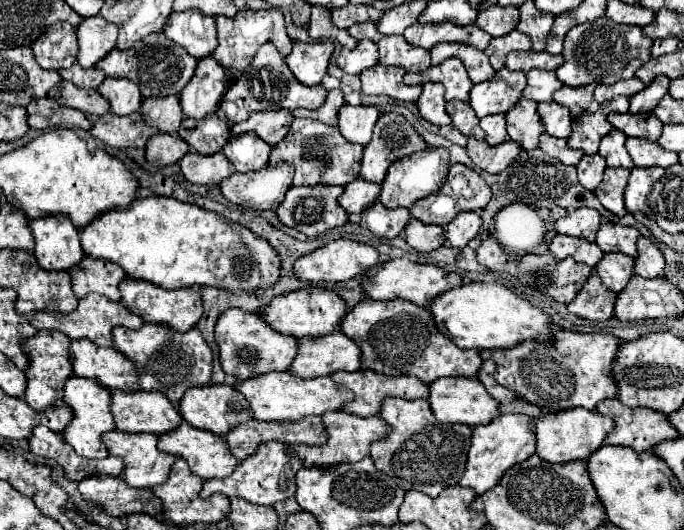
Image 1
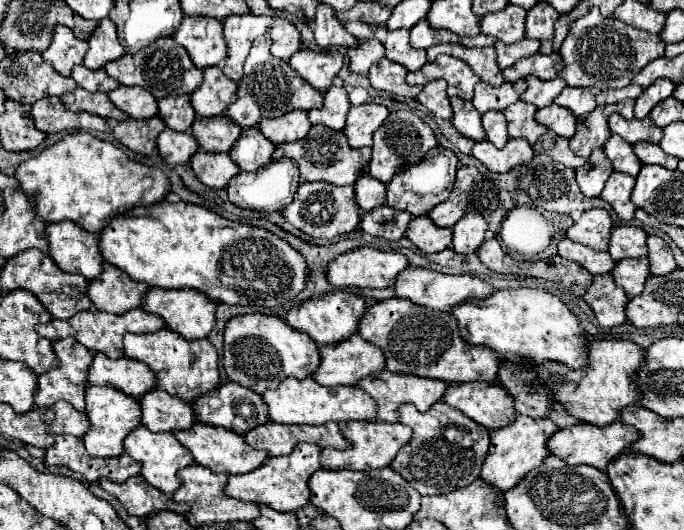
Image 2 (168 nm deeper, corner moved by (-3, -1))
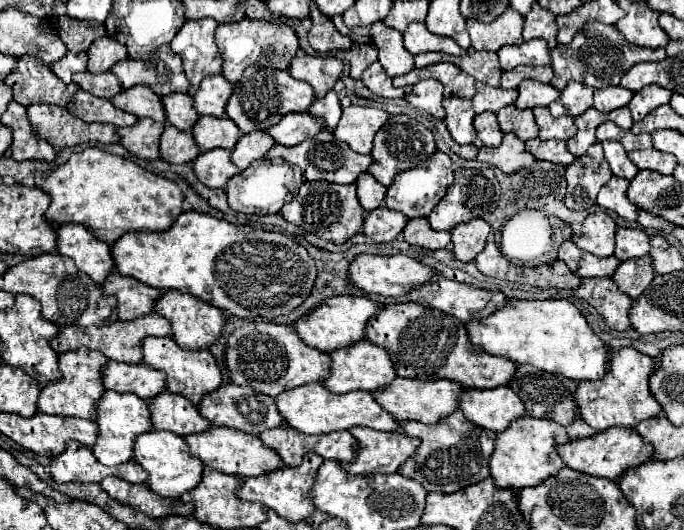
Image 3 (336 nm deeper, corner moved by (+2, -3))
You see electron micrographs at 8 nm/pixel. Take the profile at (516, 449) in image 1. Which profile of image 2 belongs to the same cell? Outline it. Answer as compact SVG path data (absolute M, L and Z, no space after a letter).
M516 416L516 420L510 426L498 428L490 432L490 450L486 454L486 460L482 464L480 478L498 490L506 492L512 486L516 486L530 470L538 468L544 458L550 456L546 450L546 442L552 434L556 434L560 428L550 418L530 418L530 416Z

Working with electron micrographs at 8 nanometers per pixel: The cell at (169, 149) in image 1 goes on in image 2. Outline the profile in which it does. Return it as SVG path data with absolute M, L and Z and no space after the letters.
M166 128L158 136L158 152L164 158L164 162L172 166L188 164L190 158L198 152L198 142L190 132L176 132Z

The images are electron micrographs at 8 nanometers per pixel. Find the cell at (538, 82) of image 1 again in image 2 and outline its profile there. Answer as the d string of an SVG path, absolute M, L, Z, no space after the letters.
M534 76L526 78L526 92L522 94L520 100L534 104L536 108L546 108L554 102L554 98L566 88L566 82L562 78L554 78L554 80L538 80Z

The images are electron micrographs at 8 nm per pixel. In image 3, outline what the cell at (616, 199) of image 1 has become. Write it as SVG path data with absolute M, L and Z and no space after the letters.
M613 176L601 190L597 196L597 204L617 212L623 220L627 222L635 222L637 220L637 208L627 200L627 186L629 182L625 178L617 178Z

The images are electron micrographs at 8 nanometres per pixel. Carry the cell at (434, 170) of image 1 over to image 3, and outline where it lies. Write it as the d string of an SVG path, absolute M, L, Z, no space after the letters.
M435 152L429 156L429 168L413 168L399 172L393 180L393 184L387 188L385 196L385 206L389 210L403 212L407 218L421 218L429 216L431 210L439 204L439 200L447 194L449 186L453 184L453 168L451 168L451 158L445 152Z

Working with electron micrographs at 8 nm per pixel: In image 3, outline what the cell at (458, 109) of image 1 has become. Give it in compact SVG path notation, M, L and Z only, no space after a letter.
M445 98L443 100L443 108L447 110L445 116L445 124L447 130L451 134L451 138L457 144L473 144L477 138L477 132L473 128L473 106L471 100L465 98Z

